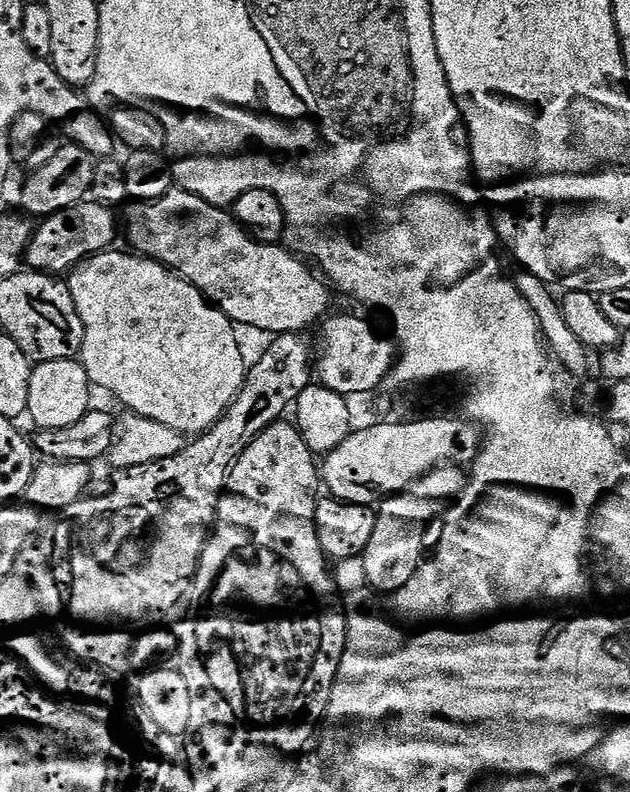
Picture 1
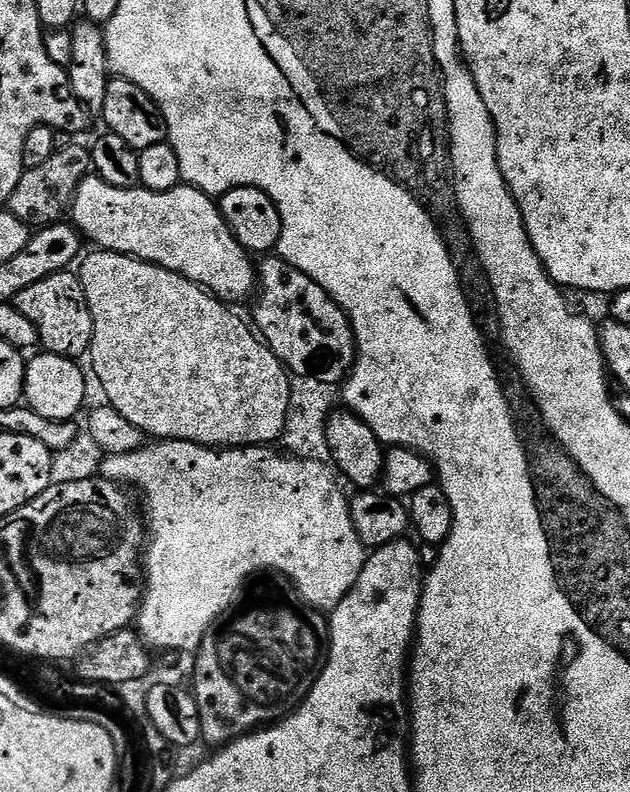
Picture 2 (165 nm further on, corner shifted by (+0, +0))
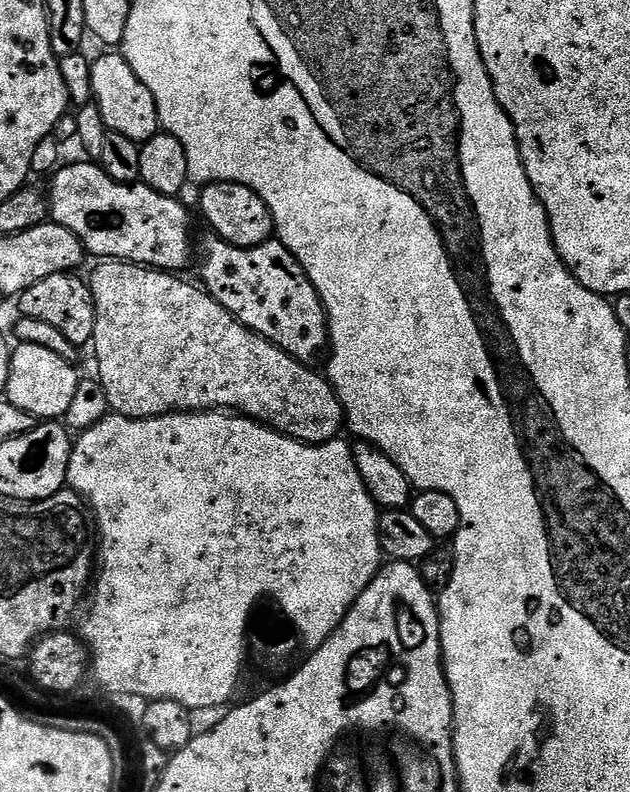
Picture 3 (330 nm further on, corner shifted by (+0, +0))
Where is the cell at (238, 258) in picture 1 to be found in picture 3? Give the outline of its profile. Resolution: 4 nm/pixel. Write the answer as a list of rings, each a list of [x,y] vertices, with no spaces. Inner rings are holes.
[[[65,163],[51,177],[53,178],[52,192],[50,191],[51,219],[75,234],[83,244],[85,253],[92,255],[93,252],[94,255],[100,256],[96,258],[123,260],[161,272],[183,273],[183,268],[192,260],[192,216],[188,213],[187,206],[183,204],[183,199],[158,194],[154,189],[147,188],[143,182],[123,184],[112,180],[99,163],[88,163],[92,164]]]

